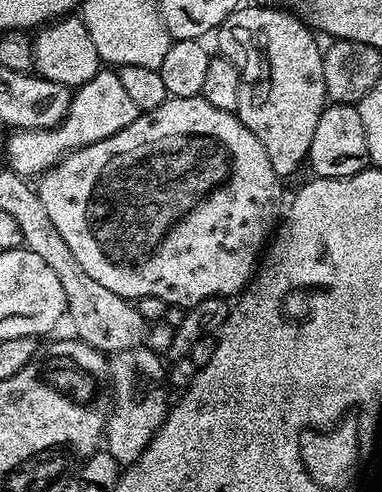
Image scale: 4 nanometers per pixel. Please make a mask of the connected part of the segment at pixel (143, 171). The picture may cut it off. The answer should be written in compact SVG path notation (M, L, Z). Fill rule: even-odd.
M199 95L167 98L156 109L141 111L136 120L130 122L130 126L118 130L118 134L110 134L110 138L102 138L98 142L87 144L85 148L78 148L61 156L39 177L35 190L40 195L46 214L50 214L50 222L54 222L54 230L58 230L62 242L70 246L70 254L78 258L78 266L82 266L82 270L86 270L86 274L90 274L94 282L106 286L106 290L114 290L114 294L118 294L123 300L135 302L142 298L162 298L162 302L187 310L206 298L232 298L247 289L258 267L262 249L269 243L282 212L280 184L282 178L274 170L274 166L270 166L270 158L266 158L266 149L262 142L258 142L258 138L254 138L254 134L246 130L240 117L235 112L210 106L210 102Z

